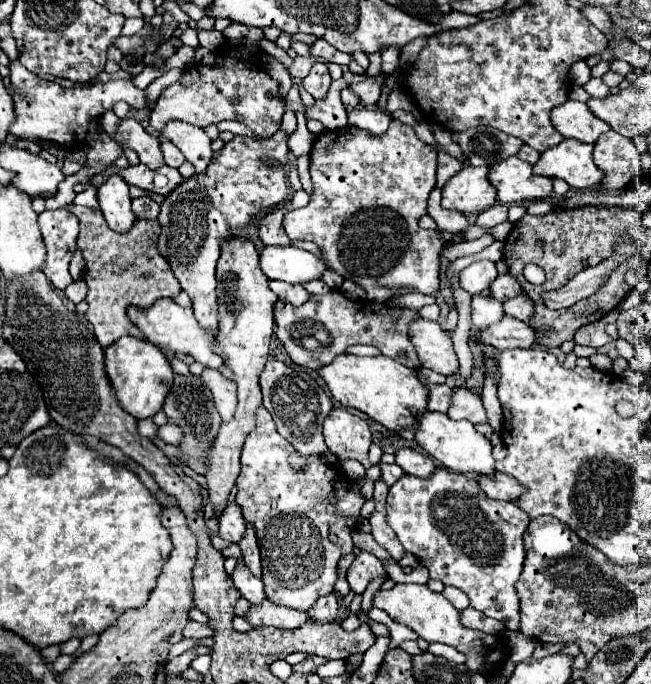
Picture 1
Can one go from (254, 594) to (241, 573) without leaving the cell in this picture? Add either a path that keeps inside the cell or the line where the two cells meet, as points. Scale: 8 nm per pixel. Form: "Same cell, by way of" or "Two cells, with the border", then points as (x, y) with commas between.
Same cell, by way of (249, 586)

